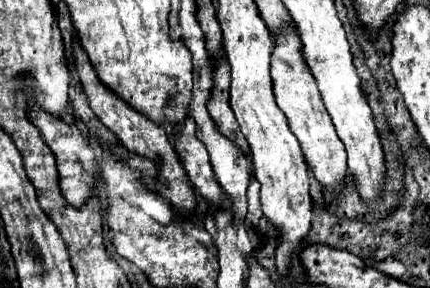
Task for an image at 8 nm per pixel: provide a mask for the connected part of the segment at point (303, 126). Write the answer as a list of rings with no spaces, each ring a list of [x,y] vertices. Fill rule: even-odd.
[[[283,22],[279,30],[281,32],[275,36],[275,48],[271,56],[271,78],[273,78],[277,106],[287,116],[291,132],[297,136],[303,148],[303,154],[309,166],[313,168],[313,174],[319,180],[323,192],[337,194],[343,190],[343,178],[347,172],[347,154],[345,154],[343,142],[337,138],[333,130],[333,122],[321,102],[317,82],[303,58],[303,44],[297,32],[297,26],[293,22]]]

